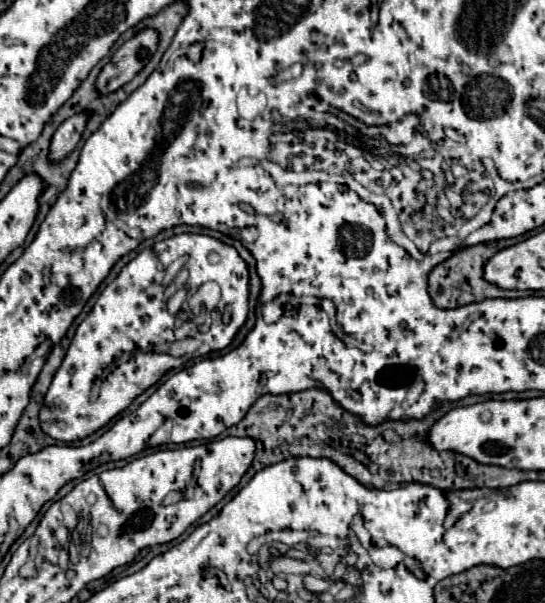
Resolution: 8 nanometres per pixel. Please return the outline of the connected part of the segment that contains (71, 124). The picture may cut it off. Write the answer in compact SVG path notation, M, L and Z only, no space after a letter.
M79 111L77 115L69 117L67 121L63 121L59 125L59 129L53 135L51 149L49 149L51 161L61 161L63 157L67 157L73 151L73 147L79 143L81 135L85 131L87 119L89 119L89 111Z

